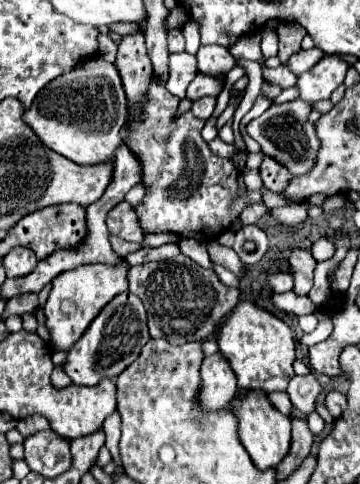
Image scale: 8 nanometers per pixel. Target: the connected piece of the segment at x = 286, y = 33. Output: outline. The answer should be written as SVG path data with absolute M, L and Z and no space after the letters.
M281 22L275 32L279 36L279 60L285 64L291 54L301 50L301 40L307 32L301 28L301 24L295 22Z

